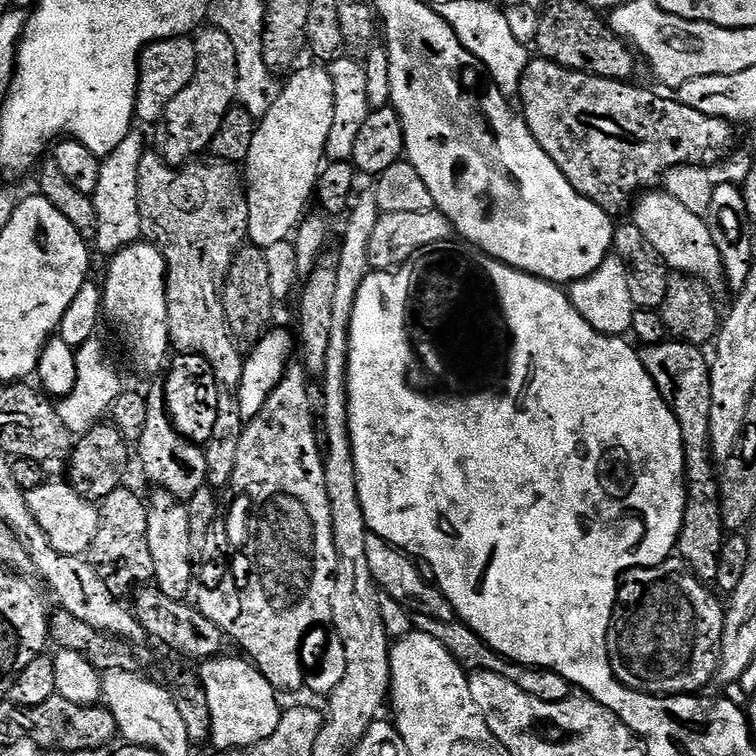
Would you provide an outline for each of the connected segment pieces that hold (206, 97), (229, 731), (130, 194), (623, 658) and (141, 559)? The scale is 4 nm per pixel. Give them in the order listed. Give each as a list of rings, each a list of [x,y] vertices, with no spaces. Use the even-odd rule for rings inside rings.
[[[208,26],[195,37],[195,42],[198,50],[198,66],[194,70],[194,78],[190,78],[190,86],[186,86],[186,90],[182,90],[182,94],[178,94],[178,98],[174,98],[170,106],[166,106],[164,117],[160,119],[155,129],[157,132],[154,151],[167,164],[173,166],[191,164],[199,157],[196,156],[199,152],[207,153],[214,142],[214,134],[218,134],[218,126],[222,126],[222,118],[226,118],[226,114],[237,103],[238,54],[234,50],[234,42],[230,42],[230,34],[215,26]]]
[[[221,654],[213,659],[205,660],[199,665],[200,683],[206,690],[206,699],[210,702],[210,718],[212,719],[213,745],[220,748],[252,748],[261,744],[274,730],[280,721],[282,705],[279,704],[278,693],[272,683],[247,659],[239,660],[236,656]]]
[[[133,130],[114,146],[110,155],[103,157],[98,174],[98,190],[92,195],[96,211],[96,235],[94,243],[105,258],[111,258],[124,248],[129,248],[141,239],[142,218],[138,202],[138,166],[146,151],[144,136],[139,130]]]
[[[668,567],[633,568],[624,573],[616,590],[616,608],[608,631],[608,657],[618,682],[639,692],[649,692],[651,696],[699,693],[717,679],[720,671],[725,605],[721,601],[719,604],[712,597],[713,589],[691,571],[675,572]]]
[[[128,486],[114,490],[105,500],[99,501],[100,521],[98,534],[90,549],[90,562],[96,573],[117,594],[131,593],[137,586],[144,586],[155,577],[154,558],[150,558],[148,537],[148,504]]]

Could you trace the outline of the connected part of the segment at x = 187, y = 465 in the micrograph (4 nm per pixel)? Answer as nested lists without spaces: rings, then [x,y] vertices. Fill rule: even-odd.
[[[157,382],[145,395],[146,423],[143,424],[140,449],[140,464],[144,467],[144,476],[159,491],[168,492],[176,501],[186,502],[194,498],[198,490],[202,490],[208,483],[208,467],[204,457],[204,448],[199,444],[192,444],[178,434],[166,406],[164,385]]]

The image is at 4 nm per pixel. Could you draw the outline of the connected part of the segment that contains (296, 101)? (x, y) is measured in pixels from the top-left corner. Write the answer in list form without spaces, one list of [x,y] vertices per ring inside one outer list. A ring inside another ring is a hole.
[[[297,67],[287,77],[288,84],[286,80],[274,106],[270,106],[268,113],[259,117],[254,143],[250,146],[246,161],[248,240],[258,248],[269,248],[289,239],[300,227],[300,221],[309,211],[308,200],[310,204],[316,191],[316,180],[326,160],[330,126],[334,126],[334,82],[330,82],[327,67],[312,67],[316,68]]]

